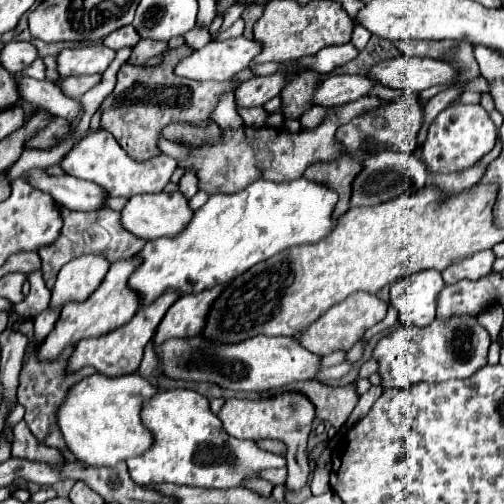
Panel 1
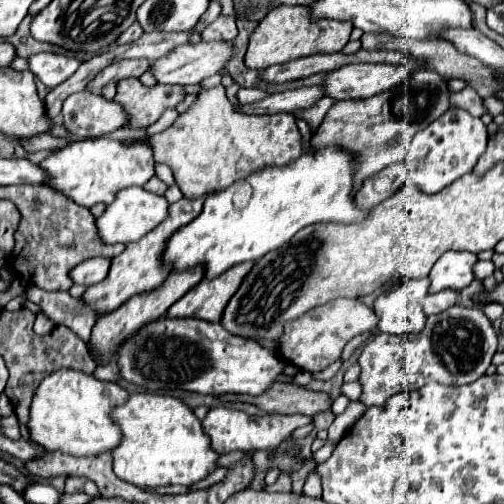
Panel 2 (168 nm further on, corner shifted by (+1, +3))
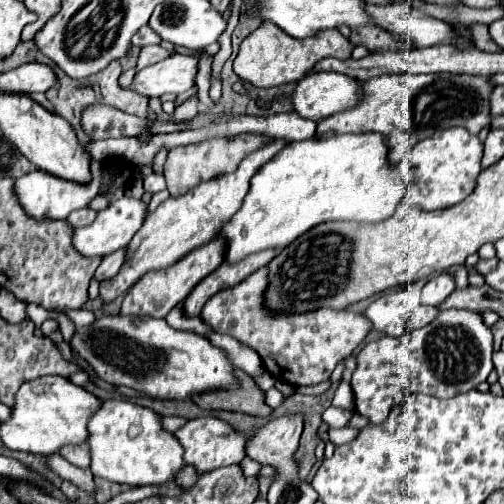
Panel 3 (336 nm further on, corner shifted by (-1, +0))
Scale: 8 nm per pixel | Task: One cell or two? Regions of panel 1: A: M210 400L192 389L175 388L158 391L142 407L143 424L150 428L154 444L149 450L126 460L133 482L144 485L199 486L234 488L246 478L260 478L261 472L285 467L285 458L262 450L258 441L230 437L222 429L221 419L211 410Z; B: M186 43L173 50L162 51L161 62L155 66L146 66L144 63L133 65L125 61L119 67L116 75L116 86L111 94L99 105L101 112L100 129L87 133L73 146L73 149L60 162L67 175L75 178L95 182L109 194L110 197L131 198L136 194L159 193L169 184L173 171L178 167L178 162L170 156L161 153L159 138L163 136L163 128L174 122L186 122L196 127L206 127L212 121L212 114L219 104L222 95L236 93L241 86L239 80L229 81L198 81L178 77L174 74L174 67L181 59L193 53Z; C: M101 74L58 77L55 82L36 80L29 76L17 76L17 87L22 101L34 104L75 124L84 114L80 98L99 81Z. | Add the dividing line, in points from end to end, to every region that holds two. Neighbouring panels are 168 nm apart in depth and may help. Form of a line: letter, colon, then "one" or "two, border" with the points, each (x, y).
A: one
B: two, border (101, 128), (106, 129), (133, 159), (143, 161), (161, 154)
C: two, border (53, 84), (69, 97), (79, 99)

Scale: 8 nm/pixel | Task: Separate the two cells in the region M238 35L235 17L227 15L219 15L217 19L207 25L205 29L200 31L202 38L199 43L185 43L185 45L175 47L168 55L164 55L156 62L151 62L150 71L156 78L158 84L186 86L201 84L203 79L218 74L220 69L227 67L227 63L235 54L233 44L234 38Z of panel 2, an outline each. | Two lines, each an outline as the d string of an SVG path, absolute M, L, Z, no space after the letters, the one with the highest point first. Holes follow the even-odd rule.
M222 14L200 31L201 42L231 42L237 35L238 29L235 17Z
M199 42L185 43L185 45L175 47L168 55L164 55L161 59L156 59L156 62L151 62L150 71L156 78L158 84L186 86L201 84L203 79L218 74L220 69L227 67L227 63L235 54L232 42Z

